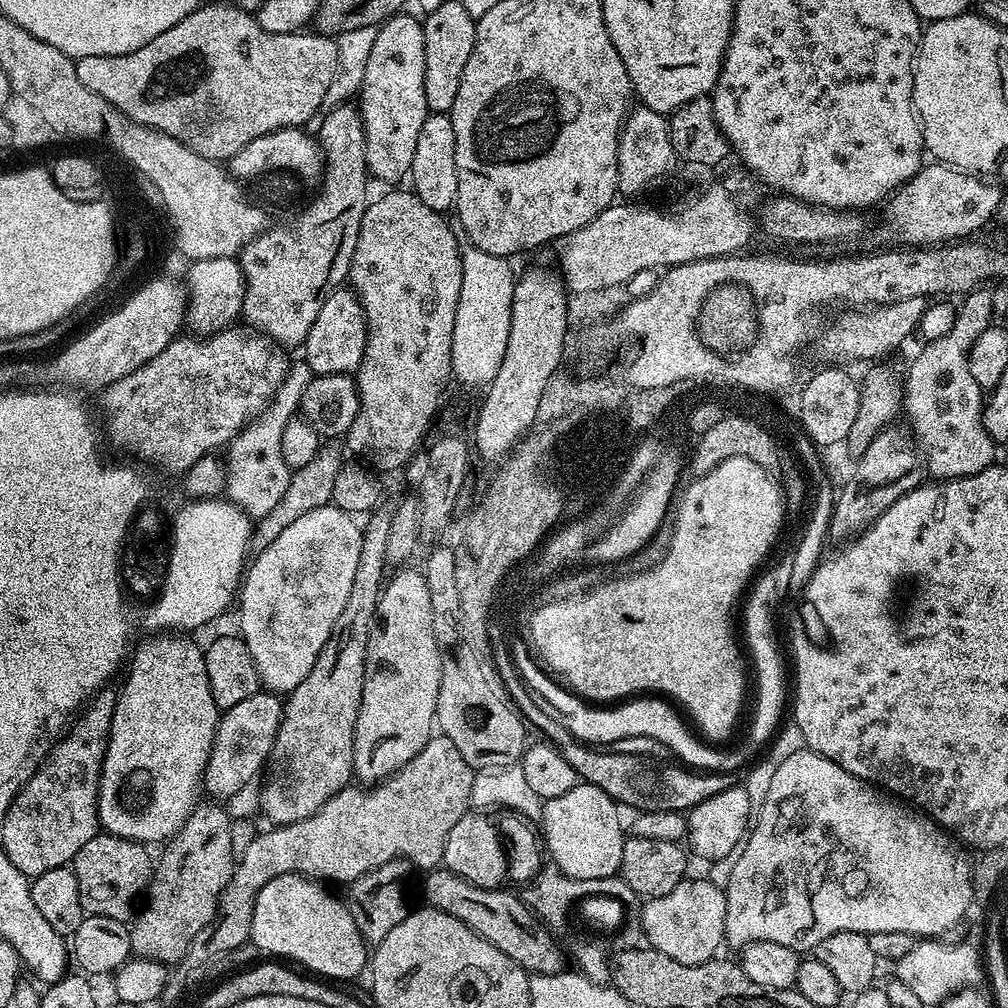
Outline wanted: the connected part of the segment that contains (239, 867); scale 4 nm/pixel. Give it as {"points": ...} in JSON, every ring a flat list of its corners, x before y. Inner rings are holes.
{"points":[[436,734,388,779,367,790,343,788,310,818,261,831,235,861,230,882,226,882,226,890,220,895,216,917,190,942,183,967,191,970,198,962,250,940,256,895,270,878,293,872,317,882,333,880,347,886,364,872,391,860,405,861,413,869,435,869,444,859,450,830,470,810,473,777,474,771,458,754,458,746,450,738]]}

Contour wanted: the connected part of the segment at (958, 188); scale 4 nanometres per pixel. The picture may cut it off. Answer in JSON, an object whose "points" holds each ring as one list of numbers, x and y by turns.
{"points":[[925,163,914,178,892,193,887,205,888,228,900,246,944,246,975,237,972,235,979,228,993,223,998,208,1002,192,992,184,995,183,971,172,961,172,951,164]]}

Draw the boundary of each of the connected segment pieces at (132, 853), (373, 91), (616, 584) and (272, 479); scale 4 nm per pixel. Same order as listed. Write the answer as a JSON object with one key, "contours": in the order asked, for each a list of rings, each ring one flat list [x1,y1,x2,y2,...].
{"contours":[[[97,834,90,838,90,842,78,850,70,865,72,873,78,878,78,894,85,913,131,921,134,909,145,895,148,881,152,878,154,860,148,857,148,852,145,845,135,840,123,840,107,834]],[[397,14,379,25,370,59,366,61,364,87,358,93,360,117,364,123,366,138,366,163,369,173,380,180,400,180,409,175,414,162,414,149,418,147,418,130,430,115,424,89,426,74,426,50,424,49,424,25,412,16]],[[726,458,726,462,697,475,696,481,684,493,681,491,675,501,676,525,672,528,672,541,668,544,668,553,661,558,660,564,646,569,645,572,636,572,633,576,620,576,617,580,608,580,605,584,593,583,591,595,584,593,580,596,580,600,568,600,568,604,552,604,552,608,544,608,544,612,536,616,536,627,530,632,531,647,541,644,546,659,552,660,552,664,560,668,562,673,560,680,585,701,620,702,637,694,659,694,675,702,685,713,688,711,692,715,691,723,695,725,705,741,720,742,716,740,726,739,740,716,740,707,744,704,744,664,740,661,740,648,736,645,735,634,732,633,732,607,735,606,740,591,744,587,744,591,749,587,754,573,765,563,764,555,771,550,772,543,775,542,776,535,784,524,784,512,786,513,781,485,777,483,774,476,772,481,772,476,773,473,769,469,758,466,758,462,750,462,750,458]],[[302,358,296,360,285,372,284,381,275,392,273,402,226,448,225,495,237,508,243,509,256,520,268,514,282,500,282,495,286,494,290,485,292,469,282,454,281,438,286,426,299,413,302,394,314,375]]]}

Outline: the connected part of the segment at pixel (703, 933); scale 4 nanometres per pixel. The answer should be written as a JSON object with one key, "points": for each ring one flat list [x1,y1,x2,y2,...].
{"points":[[685,878,681,880,670,894,662,894,653,900,645,899,643,901,644,909,640,912,640,924,644,927,644,936,647,947,658,950,674,962,683,964,701,964,707,960,713,959,720,948,720,944,725,943,724,927,726,926,726,891,716,884,711,884,708,880,691,880]]}

